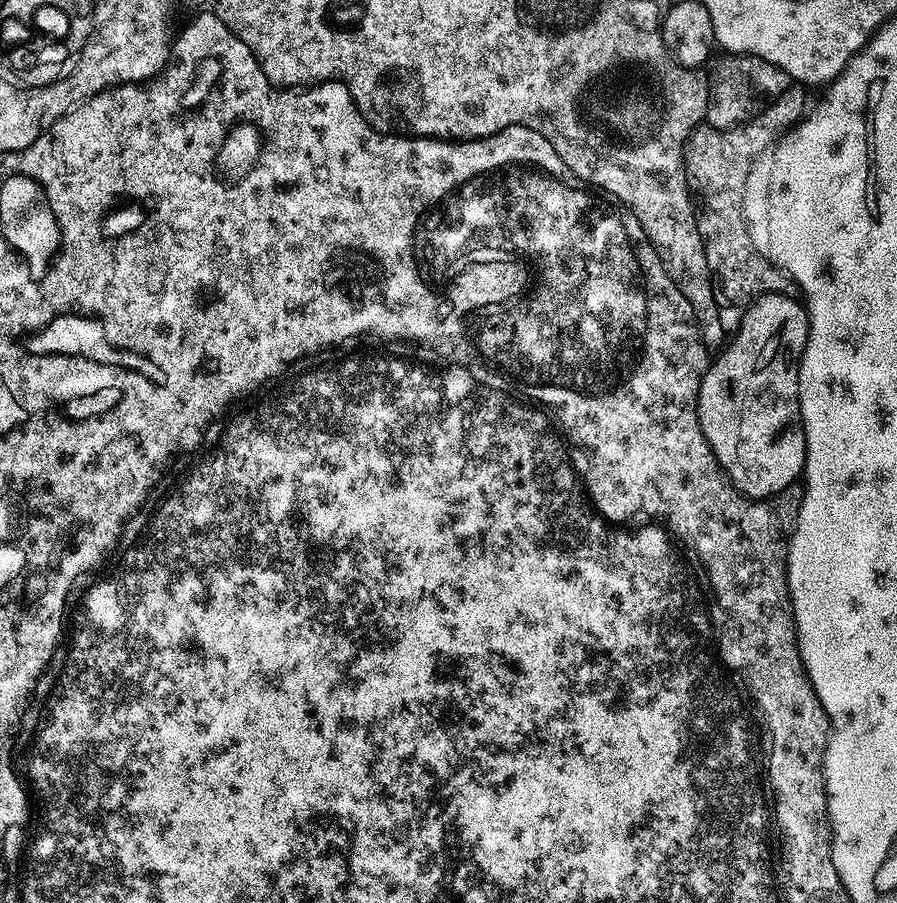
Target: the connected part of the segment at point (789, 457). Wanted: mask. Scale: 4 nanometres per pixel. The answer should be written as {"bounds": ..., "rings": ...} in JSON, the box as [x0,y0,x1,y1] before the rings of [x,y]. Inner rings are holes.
{"bounds":[696,292,808,501],"rings":[[[778,292],[757,296],[751,306],[744,311],[744,317],[740,320],[739,328],[727,341],[723,351],[717,355],[721,356],[717,360],[715,357],[709,363],[706,374],[700,380],[700,393],[696,399],[696,413],[698,414],[698,422],[702,426],[702,434],[706,438],[706,442],[710,442],[710,450],[714,450],[721,468],[724,469],[733,486],[738,491],[743,492],[745,496],[751,496],[753,500],[767,501],[773,496],[780,495],[781,492],[788,491],[791,484],[795,484],[801,479],[804,470],[804,459],[806,458],[806,438],[804,437],[804,423],[800,421],[800,383],[798,382],[798,374],[800,373],[800,359],[807,341],[808,309],[799,299]]]}

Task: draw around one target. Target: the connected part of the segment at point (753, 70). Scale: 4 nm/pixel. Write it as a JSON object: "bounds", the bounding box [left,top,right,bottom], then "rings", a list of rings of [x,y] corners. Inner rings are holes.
{"bounds":[707,54,790,128],"rings":[[[724,54],[711,65],[708,78],[707,123],[713,128],[738,128],[760,116],[790,87],[790,81],[778,66],[757,56]]]}

